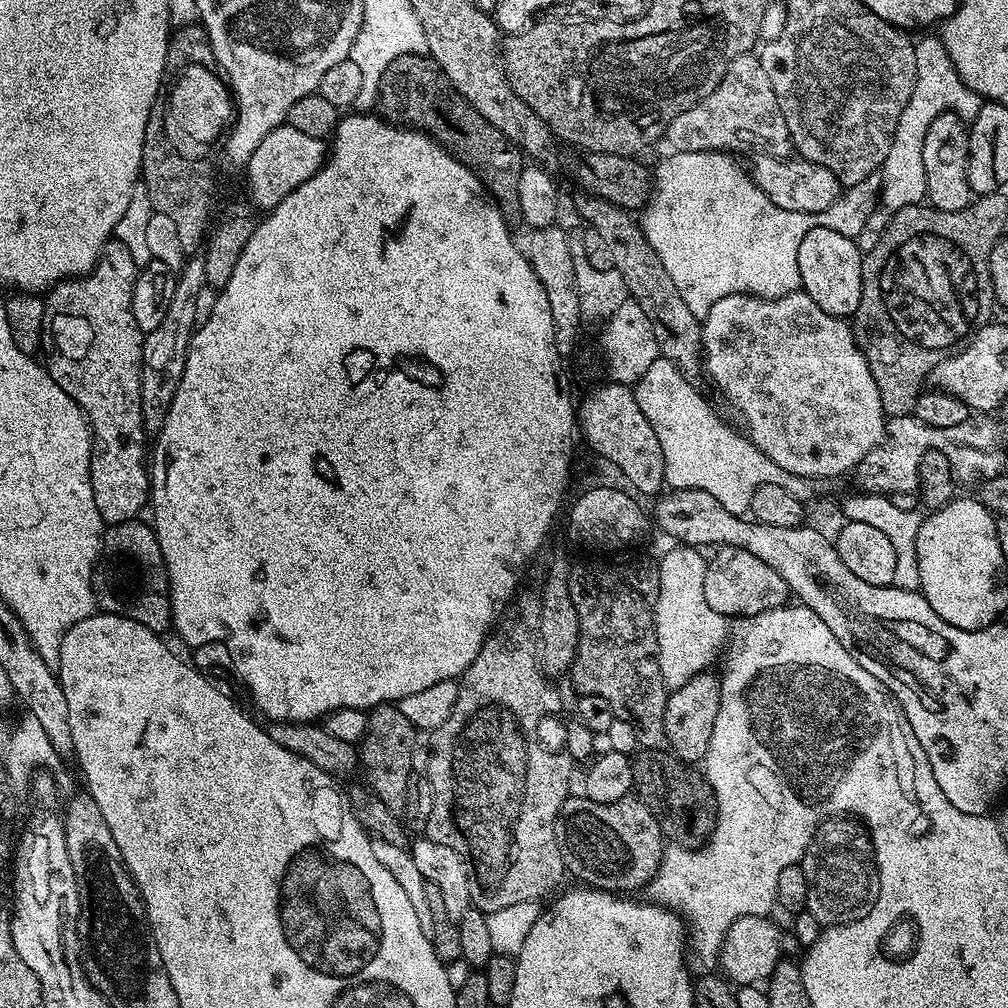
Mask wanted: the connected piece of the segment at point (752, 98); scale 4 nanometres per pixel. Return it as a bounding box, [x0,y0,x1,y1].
[667,52,794,159]

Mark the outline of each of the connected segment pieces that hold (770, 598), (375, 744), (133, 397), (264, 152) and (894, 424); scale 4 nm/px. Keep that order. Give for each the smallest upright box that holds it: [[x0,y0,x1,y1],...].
[[702,546,789,618],[358,703,418,812],[40,239,150,526],[246,122,325,210],[854,415,1005,498]]

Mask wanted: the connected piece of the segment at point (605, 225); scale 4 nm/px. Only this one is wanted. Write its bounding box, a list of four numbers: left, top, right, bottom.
[576,194,702,378]

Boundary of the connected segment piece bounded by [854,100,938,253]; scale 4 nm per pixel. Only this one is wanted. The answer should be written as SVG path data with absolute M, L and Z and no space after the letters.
M920 100L906 102L906 106L898 118L898 124L894 126L894 138L890 142L890 154L886 154L884 165L881 166L878 173L880 201L877 202L876 209L869 214L868 221L861 228L859 225L854 236L861 253L874 250L874 246L882 238L882 234L895 212L911 204L919 204L927 197L928 191L920 161L920 147L926 138L926 130L930 126L930 122L934 122L934 118L938 118L938 114L934 114L934 108L930 102L920 102Z

